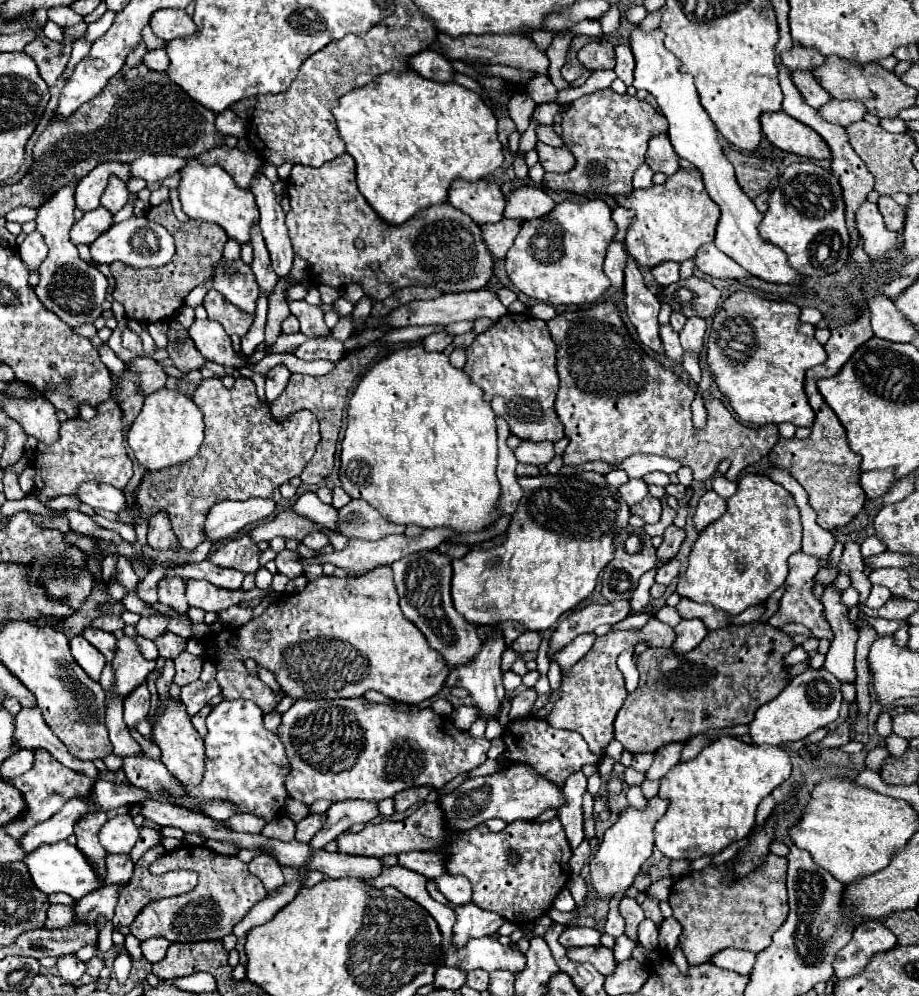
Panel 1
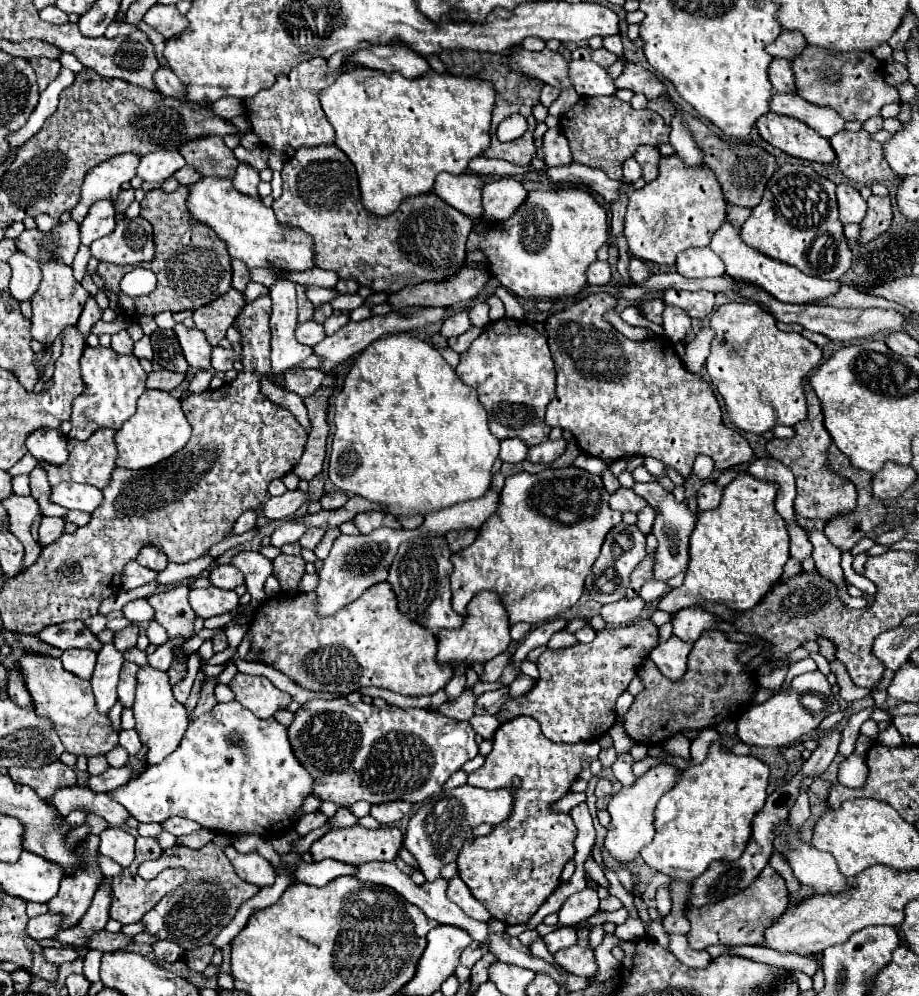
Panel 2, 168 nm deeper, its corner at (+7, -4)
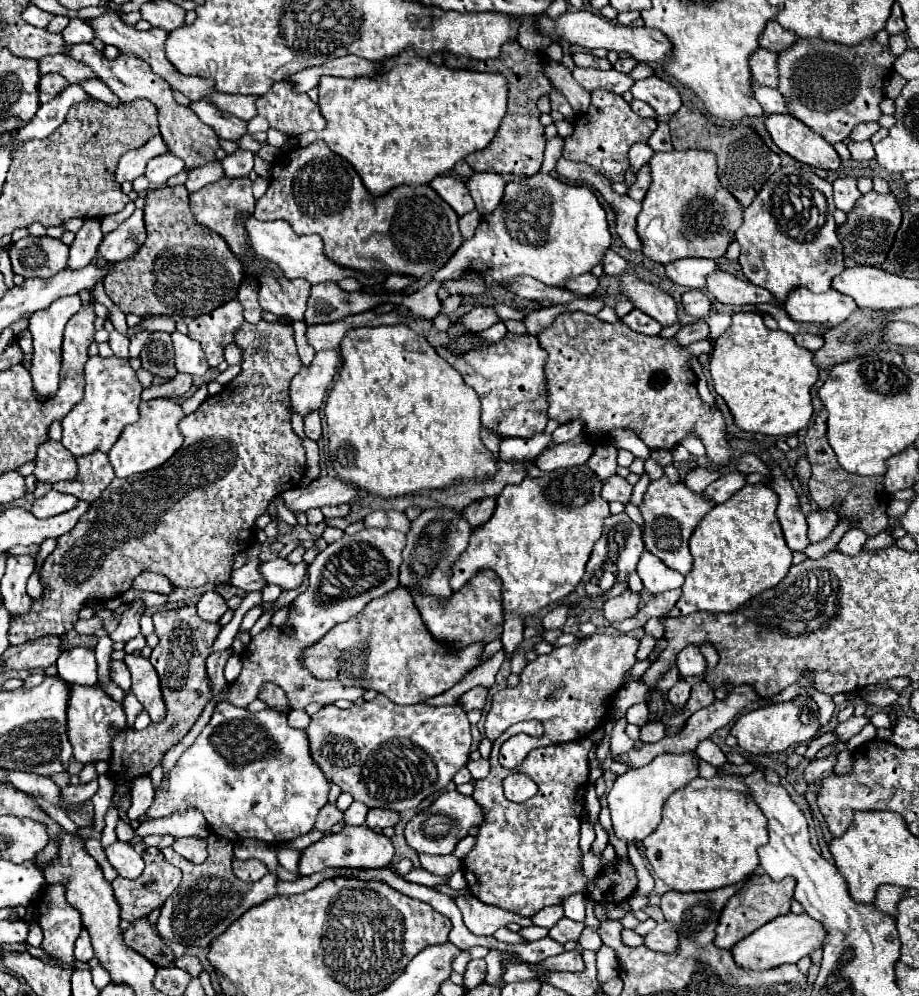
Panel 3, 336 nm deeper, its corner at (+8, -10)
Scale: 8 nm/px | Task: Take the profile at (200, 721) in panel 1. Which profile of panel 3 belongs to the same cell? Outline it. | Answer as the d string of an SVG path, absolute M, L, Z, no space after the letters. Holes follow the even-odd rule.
M221 650L221 652L213 652L207 658L207 674L209 680L213 684L213 694L217 696L221 692L221 688L225 686L225 676L223 676L223 666L227 662L227 658L231 656L231 650Z

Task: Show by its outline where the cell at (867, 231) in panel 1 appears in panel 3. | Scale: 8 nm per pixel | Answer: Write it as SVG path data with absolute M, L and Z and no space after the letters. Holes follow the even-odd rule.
M837 178L833 180L833 198L835 198L835 206L843 212L851 212L853 210L853 204L859 200L861 192L857 190L857 182L855 178Z

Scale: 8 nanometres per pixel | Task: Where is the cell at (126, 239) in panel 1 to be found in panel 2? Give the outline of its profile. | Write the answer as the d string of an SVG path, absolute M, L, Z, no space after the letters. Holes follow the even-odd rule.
M142 216L122 220L114 232L90 244L92 258L108 264L142 264L154 260L154 230Z

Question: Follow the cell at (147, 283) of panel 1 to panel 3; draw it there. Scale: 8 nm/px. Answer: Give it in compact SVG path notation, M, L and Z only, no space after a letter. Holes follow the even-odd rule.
M163 186L149 190L145 196L145 226L147 226L147 240L139 248L139 252L119 262L113 272L107 274L103 280L105 294L125 312L125 314L137 314L137 316L149 316L149 314L165 314L165 316L203 316L211 310L219 308L221 304L227 304L237 296L237 288L241 286L241 280L245 278L243 264L235 258L235 254L229 250L227 242L213 230L203 228L195 222L191 208L189 208L189 192L183 186Z

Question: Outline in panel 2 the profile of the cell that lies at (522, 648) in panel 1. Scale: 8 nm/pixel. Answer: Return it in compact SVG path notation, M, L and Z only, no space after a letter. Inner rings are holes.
M508 650L502 652L502 654L498 654L498 656L494 656L490 662L484 664L484 672L480 674L480 680L484 680L484 682L496 682L500 678L502 670L506 668L506 664L508 664L510 658L512 658L512 652L508 652Z

